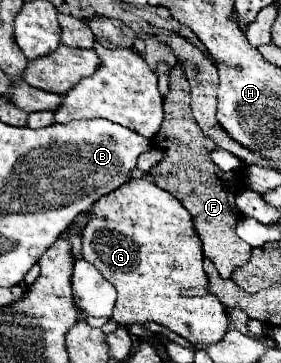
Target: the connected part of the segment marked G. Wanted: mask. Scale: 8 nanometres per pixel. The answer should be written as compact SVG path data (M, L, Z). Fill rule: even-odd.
M146 178L130 180L122 188L102 196L102 200L94 204L90 222L82 230L82 256L86 262L94 264L98 272L118 290L112 320L116 320L120 326L156 322L192 344L216 344L226 334L226 308L222 306L222 302L218 302L216 296L208 294L200 298L180 294L188 288L206 288L208 282L202 270L202 240L194 232L192 216L174 196L170 196L170 192L158 188Z

